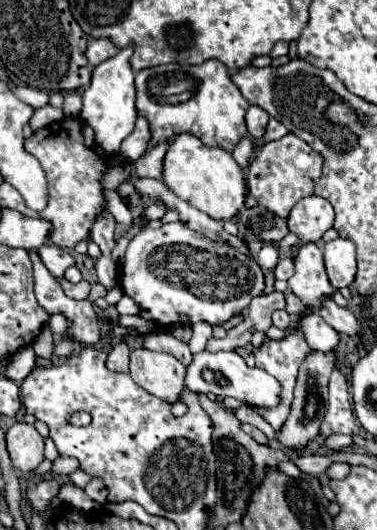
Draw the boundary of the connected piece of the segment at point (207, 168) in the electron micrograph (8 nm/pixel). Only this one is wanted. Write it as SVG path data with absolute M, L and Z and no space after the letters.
M181 133L171 141L167 155L163 159L163 183L179 199L207 213L211 219L233 219L237 211L245 205L247 185L243 179L243 171L233 159L233 155L219 147L205 147L197 137L189 133Z

